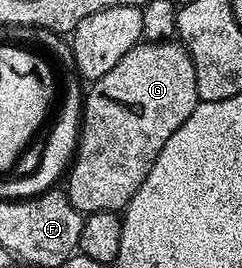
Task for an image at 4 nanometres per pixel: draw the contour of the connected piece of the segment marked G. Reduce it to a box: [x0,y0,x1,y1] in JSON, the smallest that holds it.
[66,40,201,214]

